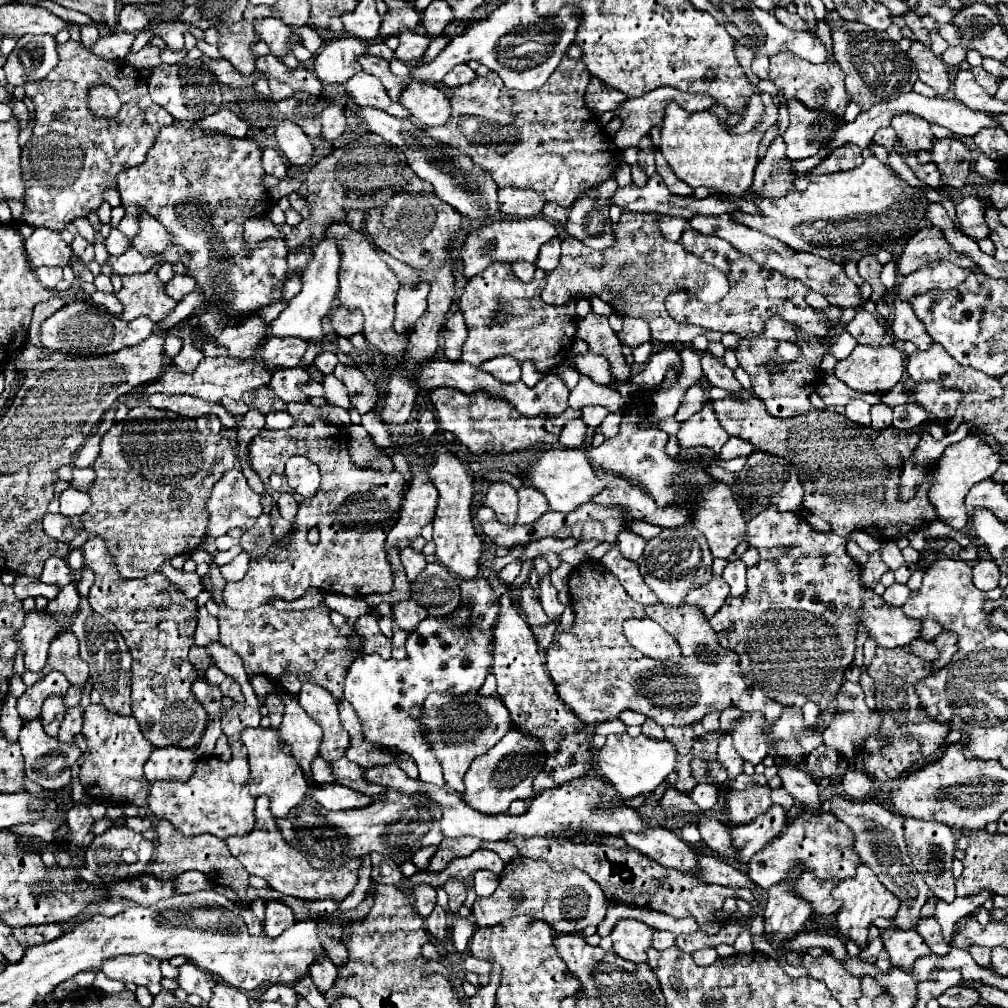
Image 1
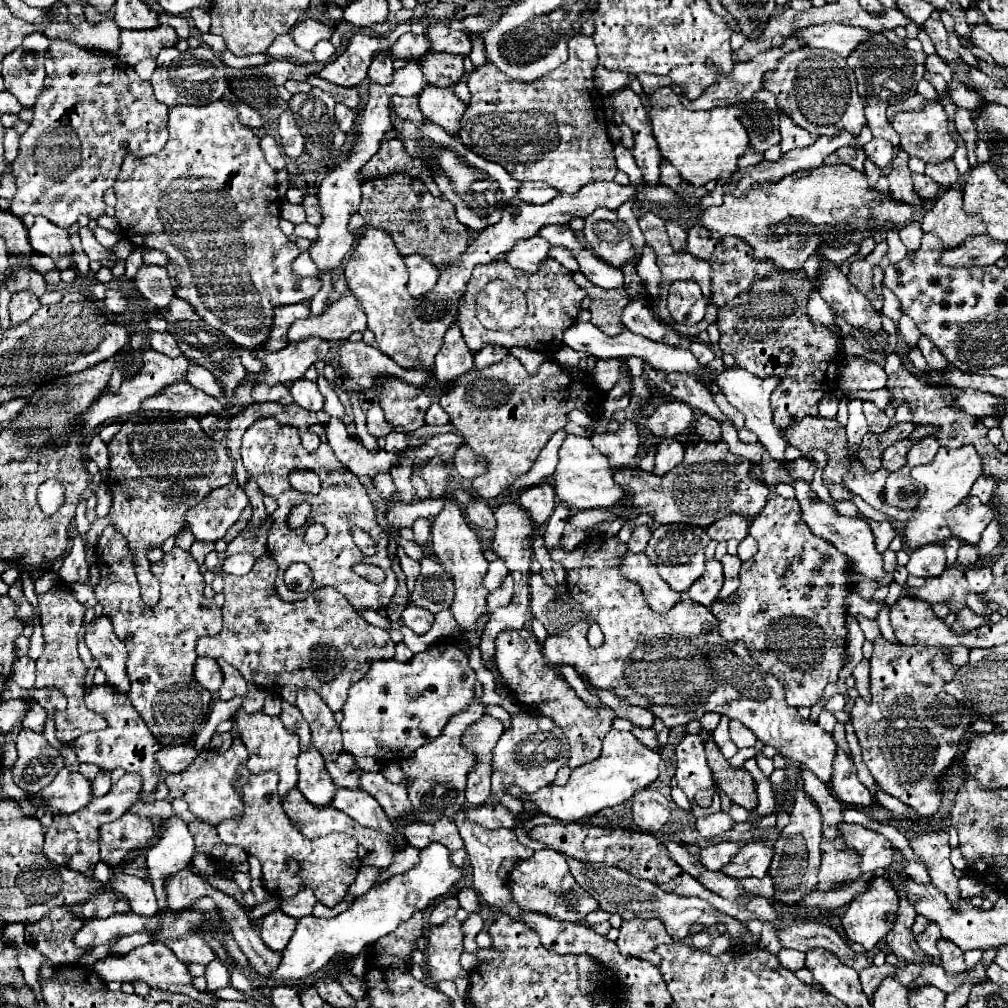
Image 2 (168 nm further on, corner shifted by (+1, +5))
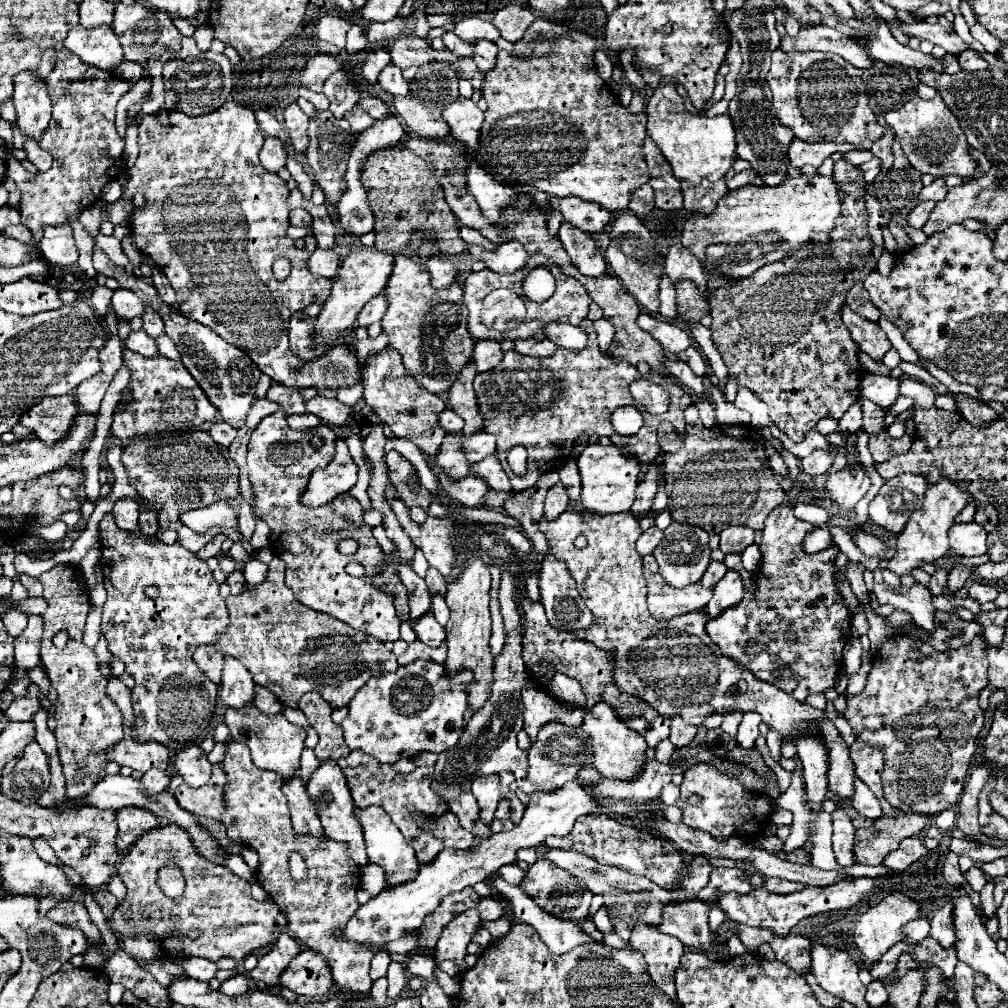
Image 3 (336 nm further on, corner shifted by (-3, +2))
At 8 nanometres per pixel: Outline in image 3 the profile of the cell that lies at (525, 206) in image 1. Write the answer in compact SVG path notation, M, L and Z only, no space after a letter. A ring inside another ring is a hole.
M550 197L552 207L562 211L564 221L570 221L572 225L576 225L578 229L582 229L584 233L600 233L608 227L608 223L614 219L614 213L604 209L602 205L584 201L584 199L556 199Z

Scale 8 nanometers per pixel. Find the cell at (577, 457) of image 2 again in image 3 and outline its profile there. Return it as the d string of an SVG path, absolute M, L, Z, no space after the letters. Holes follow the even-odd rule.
M586 445L578 457L578 469L582 475L582 505L584 509L600 515L630 511L636 497L636 487L642 477L640 461L626 457L616 445Z

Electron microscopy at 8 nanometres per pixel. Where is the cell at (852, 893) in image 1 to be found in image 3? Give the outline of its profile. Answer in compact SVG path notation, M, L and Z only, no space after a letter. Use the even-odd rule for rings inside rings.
M894 891L890 895L886 895L878 905L870 907L858 921L856 925L856 931L854 931L854 939L856 939L856 945L858 949L872 961L880 961L880 957L892 947L896 945L898 941L904 939L904 925L912 919L918 919L920 917L920 905L914 897L908 897L906 893L900 893L900 891Z

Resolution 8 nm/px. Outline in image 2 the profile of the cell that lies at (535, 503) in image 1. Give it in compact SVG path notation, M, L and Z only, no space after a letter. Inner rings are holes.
M538 484L532 488L524 488L518 500L532 514L536 526L542 526L552 516L556 494L552 490L552 484Z

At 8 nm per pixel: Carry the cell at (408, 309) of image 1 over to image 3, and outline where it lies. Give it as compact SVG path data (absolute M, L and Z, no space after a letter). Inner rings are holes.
M434 255L428 259L428 271L432 275L432 287L436 289L444 289L448 285L452 285L454 281L458 281L458 269L454 267L454 263L446 261L444 255Z

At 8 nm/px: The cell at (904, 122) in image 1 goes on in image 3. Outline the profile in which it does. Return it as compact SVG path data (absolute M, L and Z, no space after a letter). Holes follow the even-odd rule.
M936 95L930 101L920 97L912 97L902 109L888 111L886 123L894 129L896 139L902 143L902 151L910 165L920 173L930 173L934 177L958 175L958 177L974 177L978 163L970 155L970 145L966 143L964 131L960 129L958 119L946 107L946 103Z

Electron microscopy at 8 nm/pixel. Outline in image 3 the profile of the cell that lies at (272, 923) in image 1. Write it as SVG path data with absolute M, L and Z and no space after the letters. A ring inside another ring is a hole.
M282 933L278 941L272 945L270 953L266 953L260 961L258 967L250 973L254 981L264 981L268 987L278 987L280 985L280 975L286 971L290 961L302 951L302 945L288 933Z

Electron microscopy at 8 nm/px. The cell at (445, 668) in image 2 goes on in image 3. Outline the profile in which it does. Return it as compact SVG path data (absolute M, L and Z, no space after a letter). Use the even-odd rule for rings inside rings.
M414 661L410 665L398 667L396 673L378 673L356 693L352 705L348 705L350 713L342 721L344 739L350 749L360 749L380 763L396 763L398 759L414 757L422 751L442 753L454 747L462 735L462 717L468 707L466 703L466 685L472 681L472 673L462 671L456 677L448 677L442 665L430 661Z

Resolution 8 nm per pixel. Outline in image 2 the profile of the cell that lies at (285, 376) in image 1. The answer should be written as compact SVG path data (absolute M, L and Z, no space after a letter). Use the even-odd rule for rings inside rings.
M300 378L300 380L292 382L292 386L290 386L290 394L292 394L294 402L300 404L302 408L312 410L312 412L322 410L322 402L324 402L324 398L322 398L322 394L320 394L316 382Z

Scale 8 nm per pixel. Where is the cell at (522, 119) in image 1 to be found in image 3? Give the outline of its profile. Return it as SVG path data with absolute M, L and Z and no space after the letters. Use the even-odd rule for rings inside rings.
M566 31L562 35L554 35L552 37L556 43L552 45L552 53L544 59L514 59L512 55L508 55L506 51L500 51L498 57L498 65L496 69L492 69L492 73L486 73L486 85L484 85L484 99L488 103L488 111L486 111L486 119L482 125L482 135L480 135L480 149L476 151L476 155L488 163L492 169L496 169L498 175L508 177L512 181L518 181L520 185L528 185L534 187L538 191L546 191L548 195L554 197L580 197L584 201L594 201L598 205L604 205L606 209L612 211L624 211L634 195L636 189L640 189L644 183L648 183L650 179L650 171L648 165L644 161L644 153L642 153L642 145L644 145L644 138L647 135L646 113L630 113L630 109L626 109L620 99L610 91L610 85L598 75L596 63L594 63L594 51L598 47L598 39L594 39L588 33L582 31Z

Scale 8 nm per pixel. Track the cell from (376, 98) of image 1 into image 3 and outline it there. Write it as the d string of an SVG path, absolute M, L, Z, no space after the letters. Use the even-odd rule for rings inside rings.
M430 63L418 69L416 77L410 81L412 95L394 97L396 115L404 121L404 125L418 137L446 137L450 135L450 127L442 117L442 111L448 103L452 103L458 93L458 71L450 63Z

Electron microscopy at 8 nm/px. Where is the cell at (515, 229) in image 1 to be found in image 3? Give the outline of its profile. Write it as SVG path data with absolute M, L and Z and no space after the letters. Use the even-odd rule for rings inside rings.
M564 221L560 225L558 237L564 243L564 249L568 251L570 259L580 269L580 273L592 275L592 277L606 273L606 261L604 261L602 249L596 245L592 235L588 235L588 233L584 233Z

